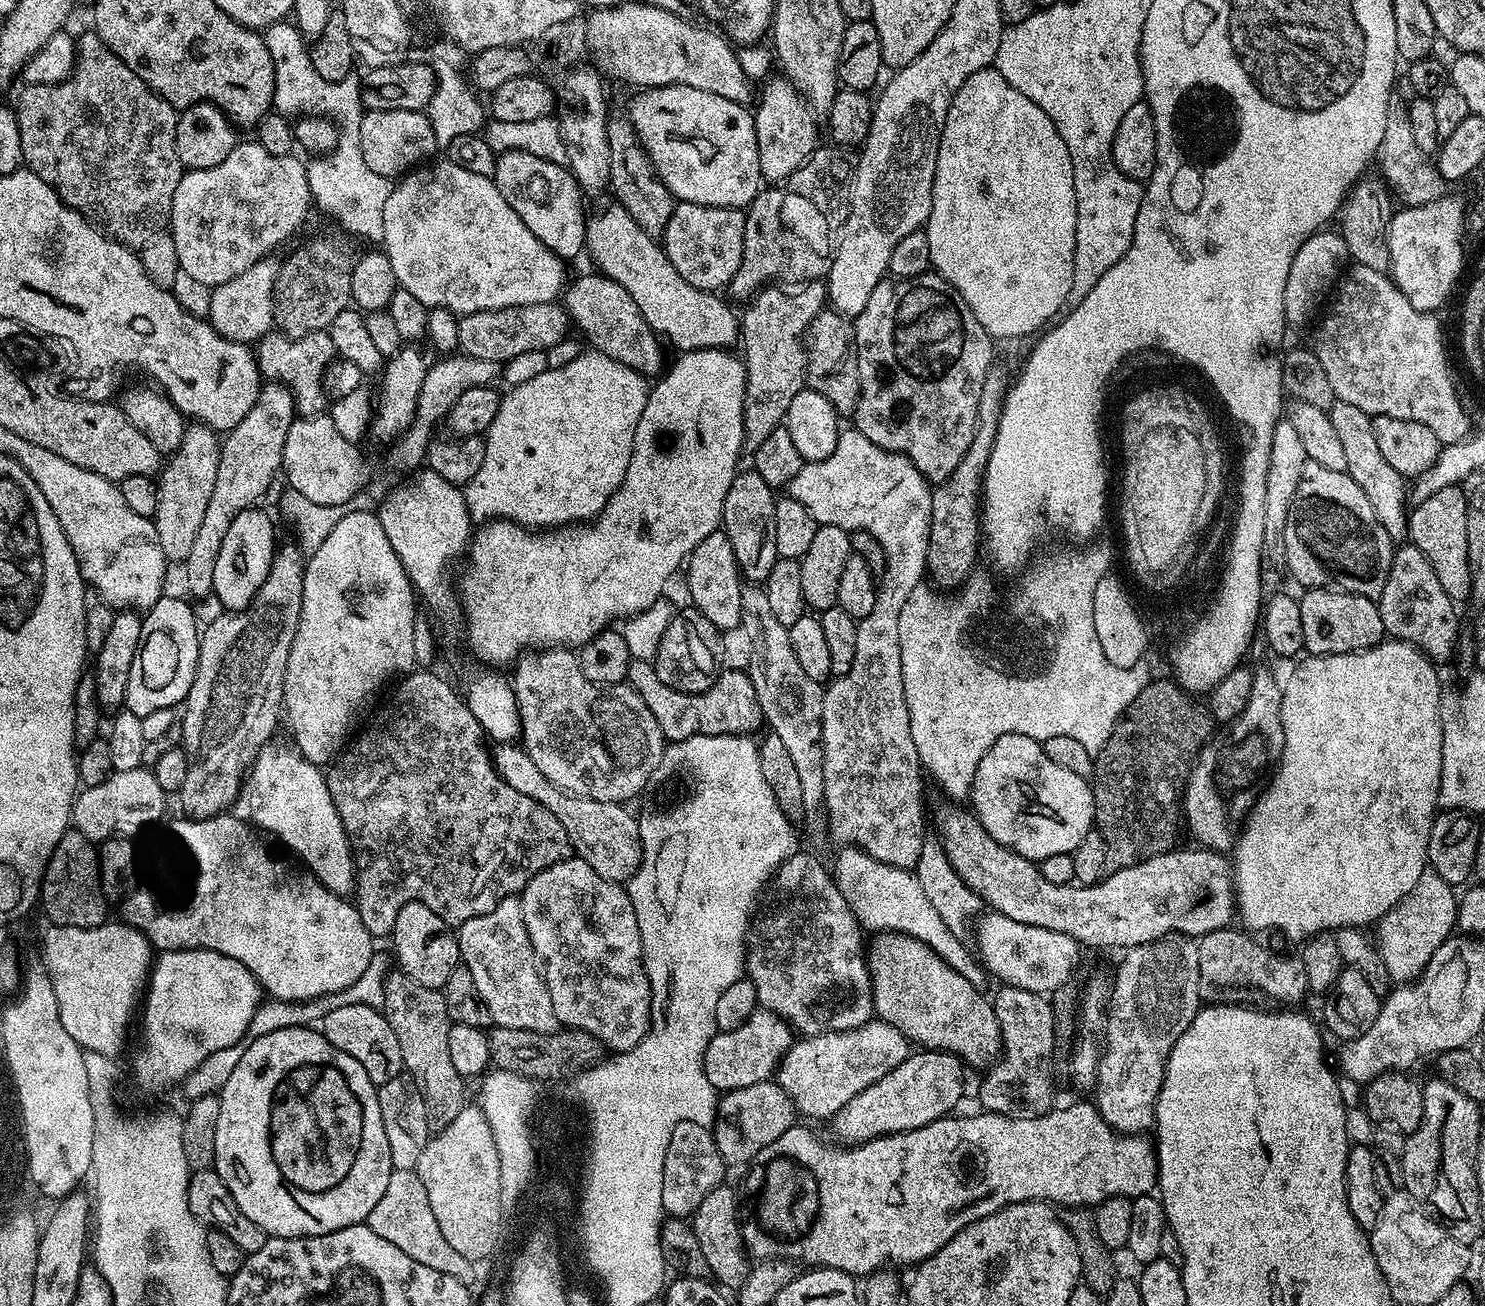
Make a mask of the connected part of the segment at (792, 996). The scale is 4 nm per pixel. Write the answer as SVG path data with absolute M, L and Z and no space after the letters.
M797 850L793 856L787 856L787 858L780 863L780 867L773 872L772 879L767 885L766 895L763 897L763 900L764 909L762 909L760 913L757 911L755 915L751 917L744 950L744 972L746 973L746 979L751 982L756 991L757 1005L759 1005L763 1011L773 1012L775 1016L779 1016L780 1019L792 1029L793 1033L799 1034L801 1037L821 1036L827 1032L854 1030L858 1026L867 1024L869 1020L873 1019L872 973L868 971L865 941L864 944L860 941L862 925L860 921L856 919L851 906L846 902L841 885L837 883L834 876L831 876L810 853L804 852L804 850Z

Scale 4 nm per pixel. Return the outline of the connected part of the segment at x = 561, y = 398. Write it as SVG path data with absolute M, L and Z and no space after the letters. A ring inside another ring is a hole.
M595 350L587 351L581 356L574 357L569 364L564 364L561 368L549 366L544 373L513 387L509 391L509 396L505 395L501 399L498 414L494 414L494 422L490 422L488 431L483 437L484 457L482 458L482 466L478 466L478 470L462 488L465 506L468 508L468 514L473 521L487 522L497 518L513 520L516 524L529 530L547 530L577 522L588 522L600 515L608 499L616 493L622 478L626 478L626 470L630 466L634 430L638 426L638 418L642 418L649 385L646 383L645 377L635 372L630 366L626 366L609 356L603 356Z

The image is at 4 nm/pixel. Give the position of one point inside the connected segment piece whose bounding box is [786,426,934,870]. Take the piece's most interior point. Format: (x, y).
(873, 794)

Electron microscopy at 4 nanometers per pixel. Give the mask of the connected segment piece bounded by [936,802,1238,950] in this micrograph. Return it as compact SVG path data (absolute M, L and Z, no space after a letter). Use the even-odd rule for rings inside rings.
M952 802L936 812L936 832L940 835L940 844L944 859L950 862L952 869L977 894L991 911L1001 912L1014 922L1026 922L1026 926L1042 926L1046 930L1058 930L1070 934L1076 943L1088 948L1120 948L1127 950L1154 942L1163 936L1179 934L1199 938L1219 928L1229 927L1237 915L1236 894L1232 879L1232 866L1227 855L1210 848L1191 846L1179 850L1163 852L1145 860L1129 863L1129 868L1109 871L1099 884L1055 884L1042 878L1039 867L1014 850L1002 846L982 826L976 813L967 807Z

